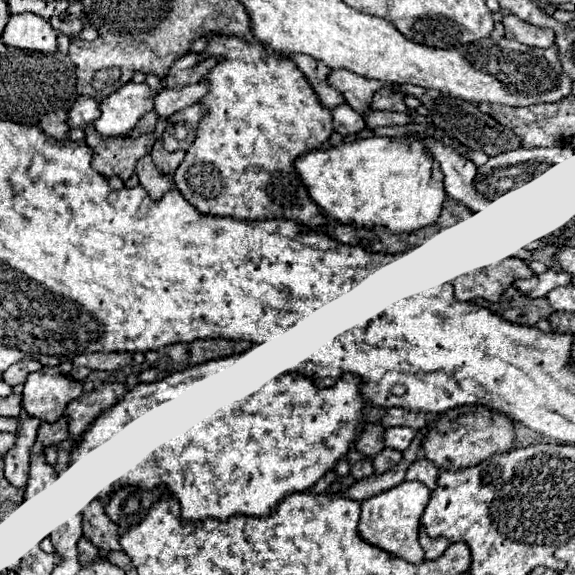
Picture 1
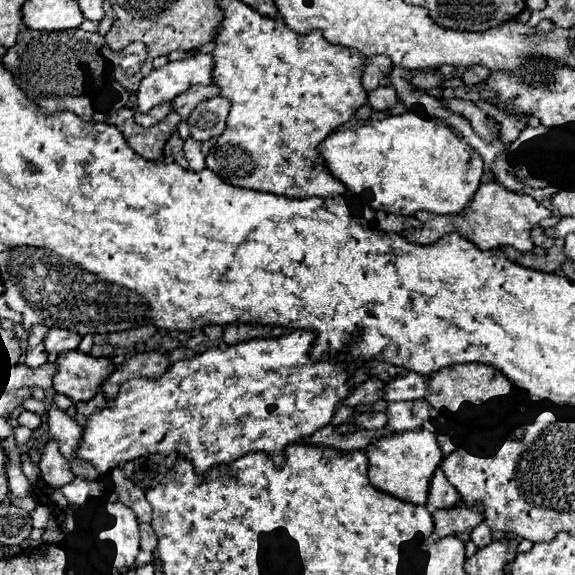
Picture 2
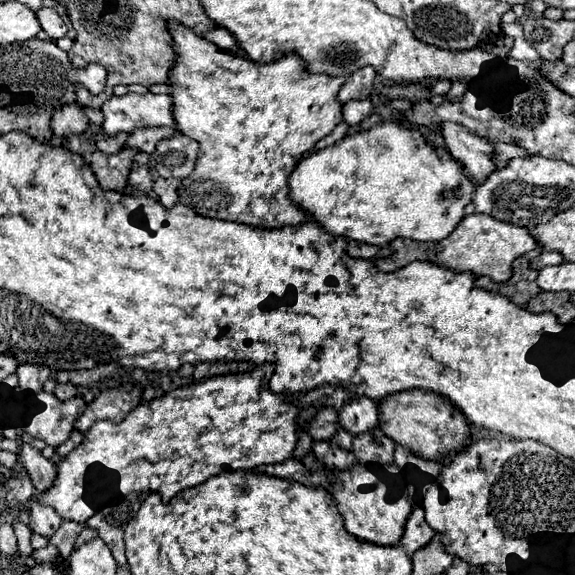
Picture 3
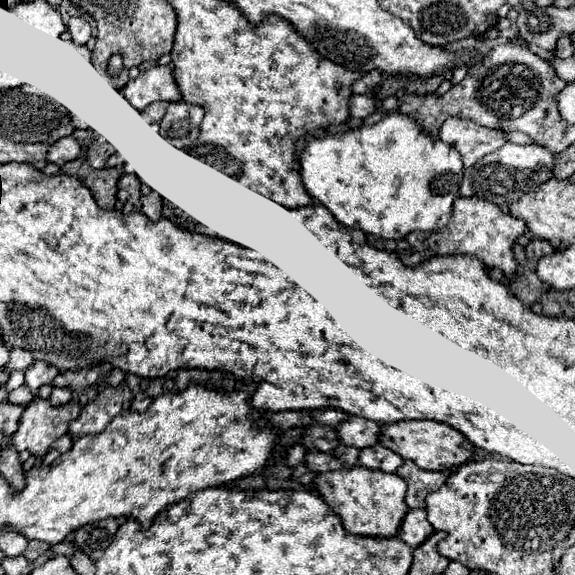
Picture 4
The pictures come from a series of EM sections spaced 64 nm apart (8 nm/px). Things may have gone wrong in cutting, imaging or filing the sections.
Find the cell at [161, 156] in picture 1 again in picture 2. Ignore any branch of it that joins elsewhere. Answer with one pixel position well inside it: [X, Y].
[196, 153]

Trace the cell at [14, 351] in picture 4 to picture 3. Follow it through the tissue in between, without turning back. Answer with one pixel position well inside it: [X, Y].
[3, 364]

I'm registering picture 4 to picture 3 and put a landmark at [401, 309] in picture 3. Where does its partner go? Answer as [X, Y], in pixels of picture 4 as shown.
[429, 308]

